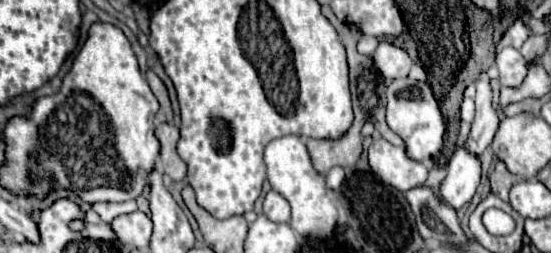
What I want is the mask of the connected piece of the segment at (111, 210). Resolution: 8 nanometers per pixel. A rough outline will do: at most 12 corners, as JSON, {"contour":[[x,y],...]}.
{"contour":[[133,200],[93,204],[103,222],[137,210]]}

